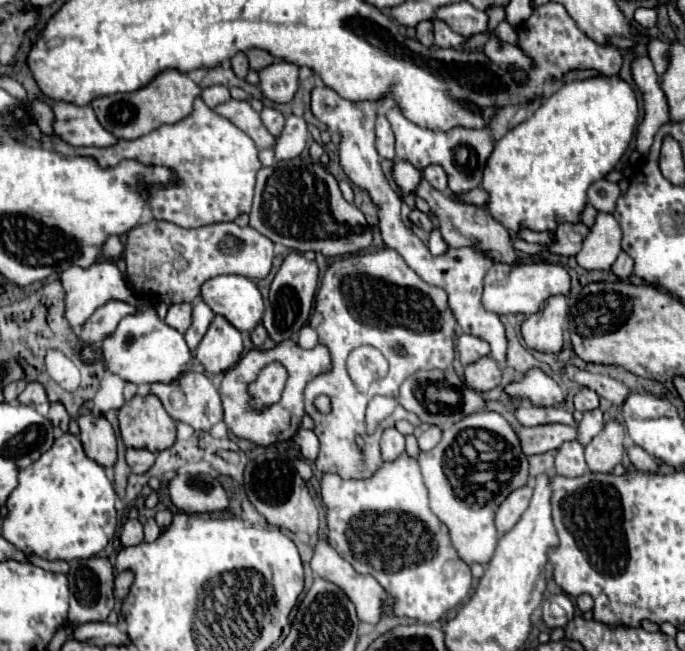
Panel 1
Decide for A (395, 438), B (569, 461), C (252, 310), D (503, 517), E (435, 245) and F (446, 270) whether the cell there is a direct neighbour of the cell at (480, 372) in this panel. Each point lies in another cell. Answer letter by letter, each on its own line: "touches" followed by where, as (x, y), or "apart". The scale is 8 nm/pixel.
A: apart
B: apart
C: apart
D: apart
E: apart
F: touches (497, 363)

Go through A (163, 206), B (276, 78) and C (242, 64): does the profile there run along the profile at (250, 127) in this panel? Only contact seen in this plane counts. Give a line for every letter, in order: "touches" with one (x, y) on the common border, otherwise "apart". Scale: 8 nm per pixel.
A: touches (238, 128)
B: apart
C: apart

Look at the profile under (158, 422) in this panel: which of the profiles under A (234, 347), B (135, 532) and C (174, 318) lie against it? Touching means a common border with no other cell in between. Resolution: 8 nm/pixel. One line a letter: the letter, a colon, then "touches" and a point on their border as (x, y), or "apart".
A: apart
B: apart
C: apart

